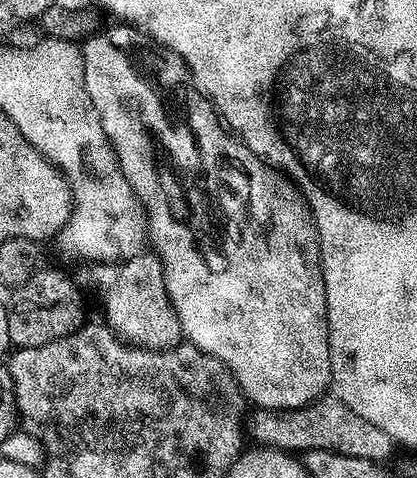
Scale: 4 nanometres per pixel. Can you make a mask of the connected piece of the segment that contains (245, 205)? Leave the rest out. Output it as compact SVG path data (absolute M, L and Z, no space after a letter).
M125 25L127 27L111 27L107 31L101 32L99 35L93 35L84 40L80 44L80 51L82 59L85 62L83 65L83 73L86 75L86 89L87 93L90 94L91 105L97 110L97 115L101 118L101 124L103 125L103 133L108 137L109 144L112 145L113 151L117 154L118 163L121 166L122 173L130 183L131 189L137 195L138 201L141 203L141 208L145 214L145 229L147 232L147 243L151 248L152 254L156 255L157 260L161 263L163 269L163 277L165 278L165 289L169 294L169 301L173 306L175 313L177 314L179 325L181 326L181 334L190 343L194 343L203 353L207 353L211 357L219 360L233 375L234 382L237 383L237 387L242 393L242 396L246 400L249 399L253 402L252 406L257 409L264 409L267 411L282 411L283 409L295 409L296 407L302 407L307 405L312 399L319 399L322 395L326 394L331 387L331 357L329 356L329 322L327 321L327 293L325 292L325 286L323 285L323 273L321 272L321 242L317 240L317 226L313 220L313 212L309 210L309 205L305 201L305 196L301 194L300 187L297 186L294 180L290 179L288 175L282 173L277 167L270 165L261 156L257 155L242 140L238 137L226 124L223 122L221 115L217 107L214 106L209 96L193 82L189 74L189 66L187 66L181 58L174 53L174 51L168 50L156 43L149 38L148 35L141 31L134 29L132 26Z

